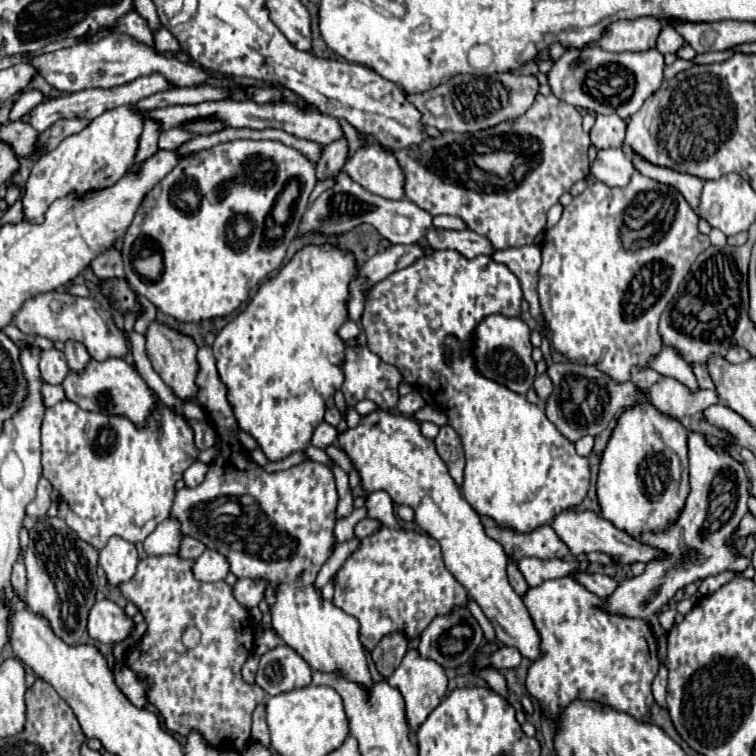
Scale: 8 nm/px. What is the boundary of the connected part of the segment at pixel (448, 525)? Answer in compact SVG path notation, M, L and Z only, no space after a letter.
M375 411L373 415L361 417L359 425L341 433L337 441L357 467L367 493L383 489L397 505L409 505L415 509L417 525L439 541L447 569L465 587L467 595L483 609L497 639L503 645L517 647L529 661L539 659L541 637L521 597L507 581L505 567L509 557L495 539L485 535L479 515L461 497L459 487L435 451L435 443L421 435L419 423L411 417Z

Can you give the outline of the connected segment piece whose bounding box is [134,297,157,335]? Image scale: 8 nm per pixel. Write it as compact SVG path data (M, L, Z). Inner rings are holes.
M139 297L139 301L146 308L145 313L136 319L134 323L134 330L138 333L145 335L149 324L155 320L157 308L145 297Z

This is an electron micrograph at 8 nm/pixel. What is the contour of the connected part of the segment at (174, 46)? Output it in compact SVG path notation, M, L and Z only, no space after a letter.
M159 27L155 33L155 47L161 53L171 53L171 51L179 51L179 41L175 39L175 35L167 29L167 27Z

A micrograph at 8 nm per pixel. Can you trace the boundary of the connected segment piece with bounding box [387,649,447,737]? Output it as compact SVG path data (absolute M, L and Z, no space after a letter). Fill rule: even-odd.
M409 649L401 661L401 665L393 671L393 675L387 679L389 685L397 687L405 699L405 707L407 707L407 719L409 719L409 727L411 727L411 737L415 737L415 731L419 729L419 725L427 719L427 715L443 701L445 691L447 691L447 675L445 669L435 663L433 659L425 659L419 655L417 649Z

